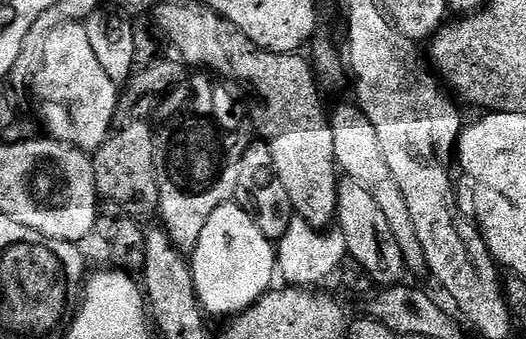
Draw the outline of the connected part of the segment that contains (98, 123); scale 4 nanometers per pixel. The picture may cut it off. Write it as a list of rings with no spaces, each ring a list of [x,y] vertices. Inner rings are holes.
[[[62,23],[62,27],[54,27],[44,44],[43,53],[39,54],[40,70],[36,73],[36,82],[32,89],[40,100],[39,120],[48,128],[47,136],[53,141],[61,141],[72,145],[76,149],[95,151],[108,140],[113,132],[112,120],[116,117],[116,89],[117,82],[106,75],[102,63],[94,56],[94,47],[90,47],[90,39],[86,36],[86,27],[83,23]]]

